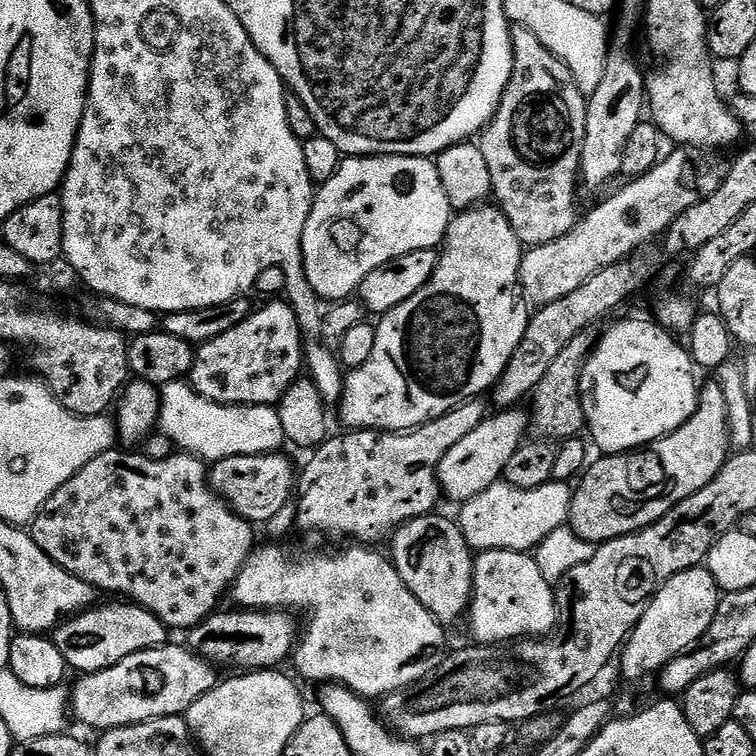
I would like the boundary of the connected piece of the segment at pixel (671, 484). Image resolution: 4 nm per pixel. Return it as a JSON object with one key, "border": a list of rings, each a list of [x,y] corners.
{"border":[[[711,382],[705,388],[703,385],[698,392],[696,413],[681,428],[643,448],[604,454],[599,457],[601,460],[593,459],[589,463],[575,485],[567,523],[574,534],[578,534],[578,538],[597,546],[626,534],[641,532],[643,528],[658,522],[658,518],[674,510],[678,502],[690,498],[690,494],[698,494],[698,490],[702,490],[702,486],[706,486],[706,482],[710,482],[714,474],[722,470],[733,448],[731,430],[728,428],[726,394],[720,383]]]}

